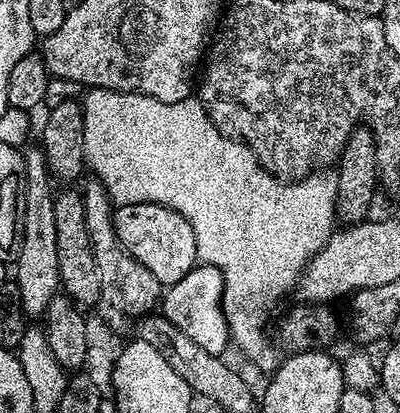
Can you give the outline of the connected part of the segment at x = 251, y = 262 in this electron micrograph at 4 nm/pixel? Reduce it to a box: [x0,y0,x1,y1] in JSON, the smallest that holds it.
[81,88,338,371]

